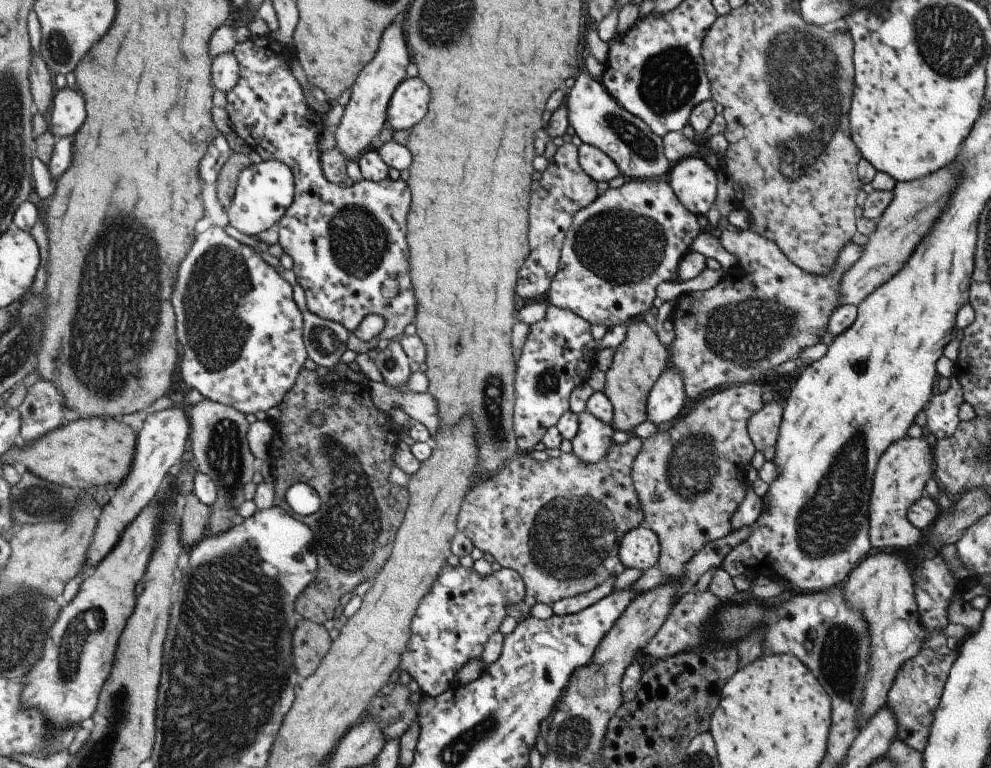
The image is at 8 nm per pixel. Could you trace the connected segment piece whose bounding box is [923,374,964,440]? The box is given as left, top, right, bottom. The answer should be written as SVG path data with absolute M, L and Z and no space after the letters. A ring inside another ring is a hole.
M950 376L950 387L940 394L931 395L924 405L926 416L925 428L928 436L941 440L949 438L955 432L959 424L958 408L964 402L961 386L955 380L955 376Z

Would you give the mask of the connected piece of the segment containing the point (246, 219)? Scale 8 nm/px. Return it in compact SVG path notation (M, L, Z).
M276 160L251 163L239 172L234 195L226 208L228 224L246 236L254 237L260 232L275 226L276 222L285 214L293 198L293 181L291 172L285 164Z

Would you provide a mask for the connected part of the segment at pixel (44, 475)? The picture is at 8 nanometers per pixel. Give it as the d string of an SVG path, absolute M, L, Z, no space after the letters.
M89 417L69 418L37 440L29 444L18 441L7 450L7 456L15 462L21 462L27 472L47 482L69 488L93 488L93 486L117 486L133 460L136 434L122 422L113 418Z

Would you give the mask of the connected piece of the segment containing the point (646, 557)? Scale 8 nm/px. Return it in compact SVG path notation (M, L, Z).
M639 525L628 530L622 537L618 546L618 557L623 568L645 570L655 567L660 553L658 538L651 529Z

